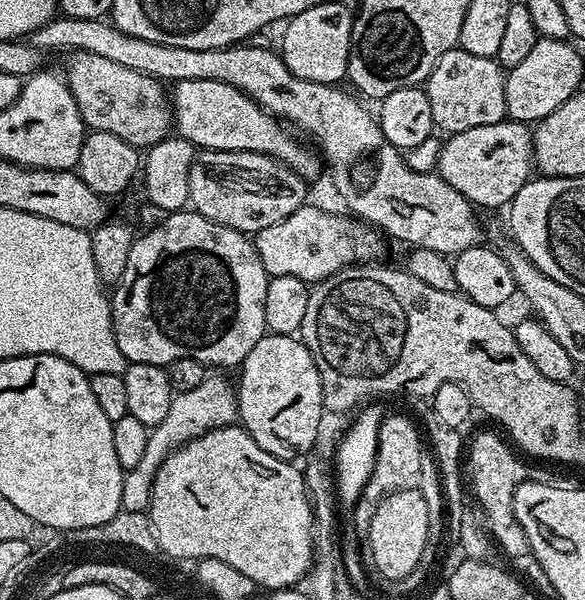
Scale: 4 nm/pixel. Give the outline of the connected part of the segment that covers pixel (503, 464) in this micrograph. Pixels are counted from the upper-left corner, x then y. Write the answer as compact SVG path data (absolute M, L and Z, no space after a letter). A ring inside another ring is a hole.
M482 431L474 440L472 438L469 440L470 473L468 473L468 480L473 484L478 484L478 493L481 495L482 503L486 504L486 511L489 511L495 544L501 550L503 547L510 555L523 554L525 556L530 546L528 537L524 537L524 529L520 529L520 521L516 521L514 516L514 491L521 483L547 482L548 475L545 475L538 467L529 467L525 463L527 462L525 458L517 459L513 455L515 452L511 444L501 434L498 435L493 435L490 431Z

